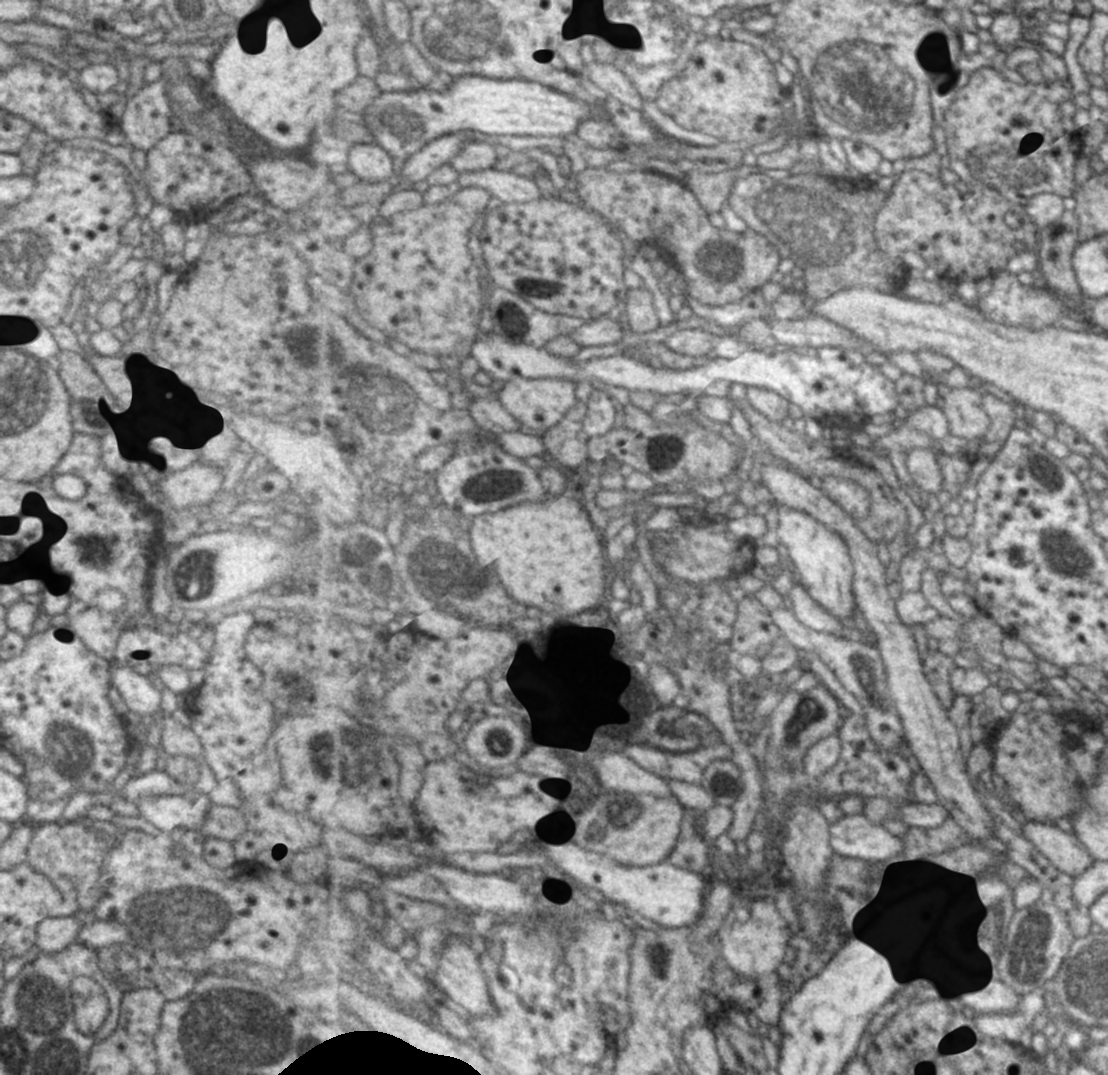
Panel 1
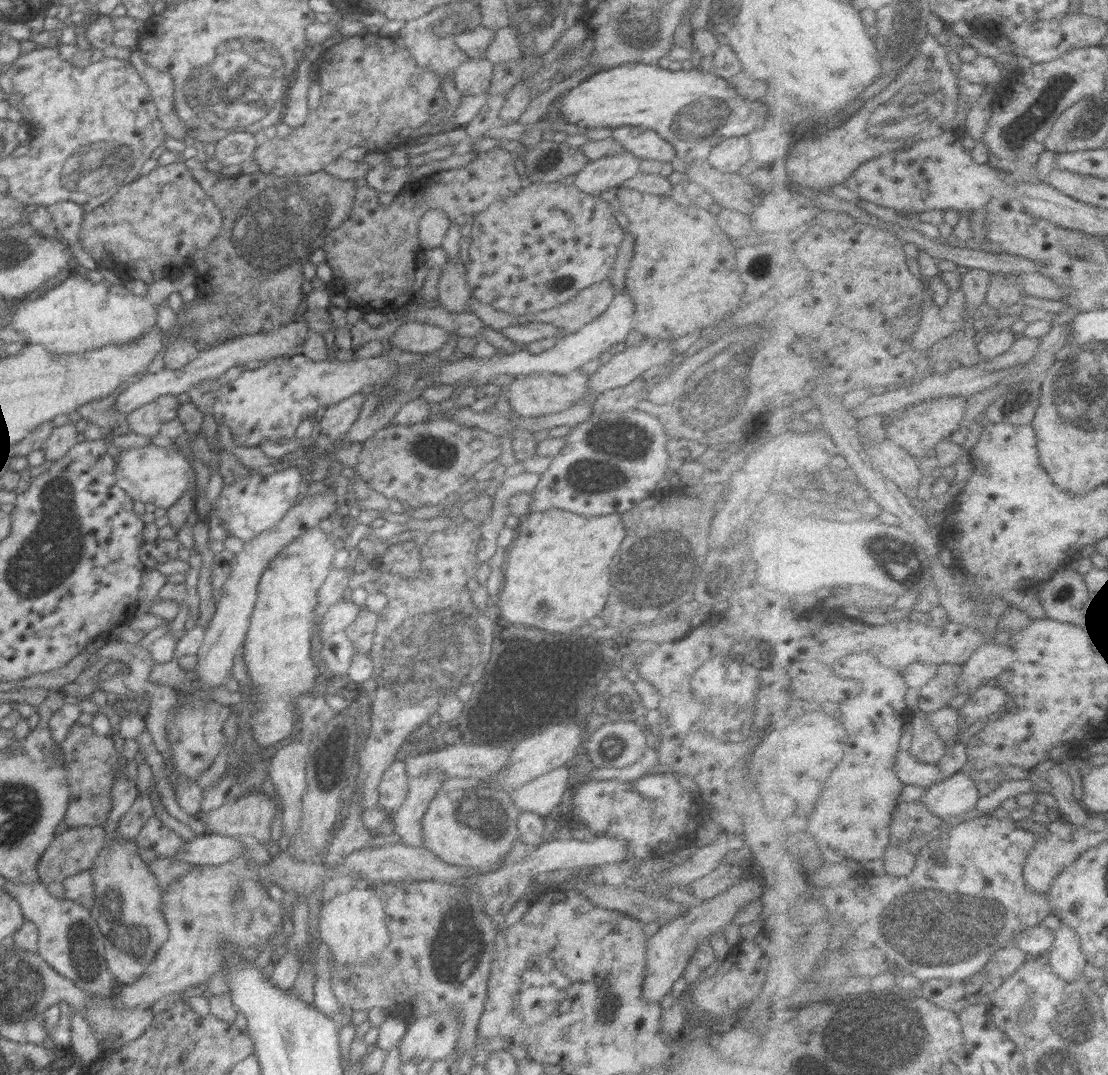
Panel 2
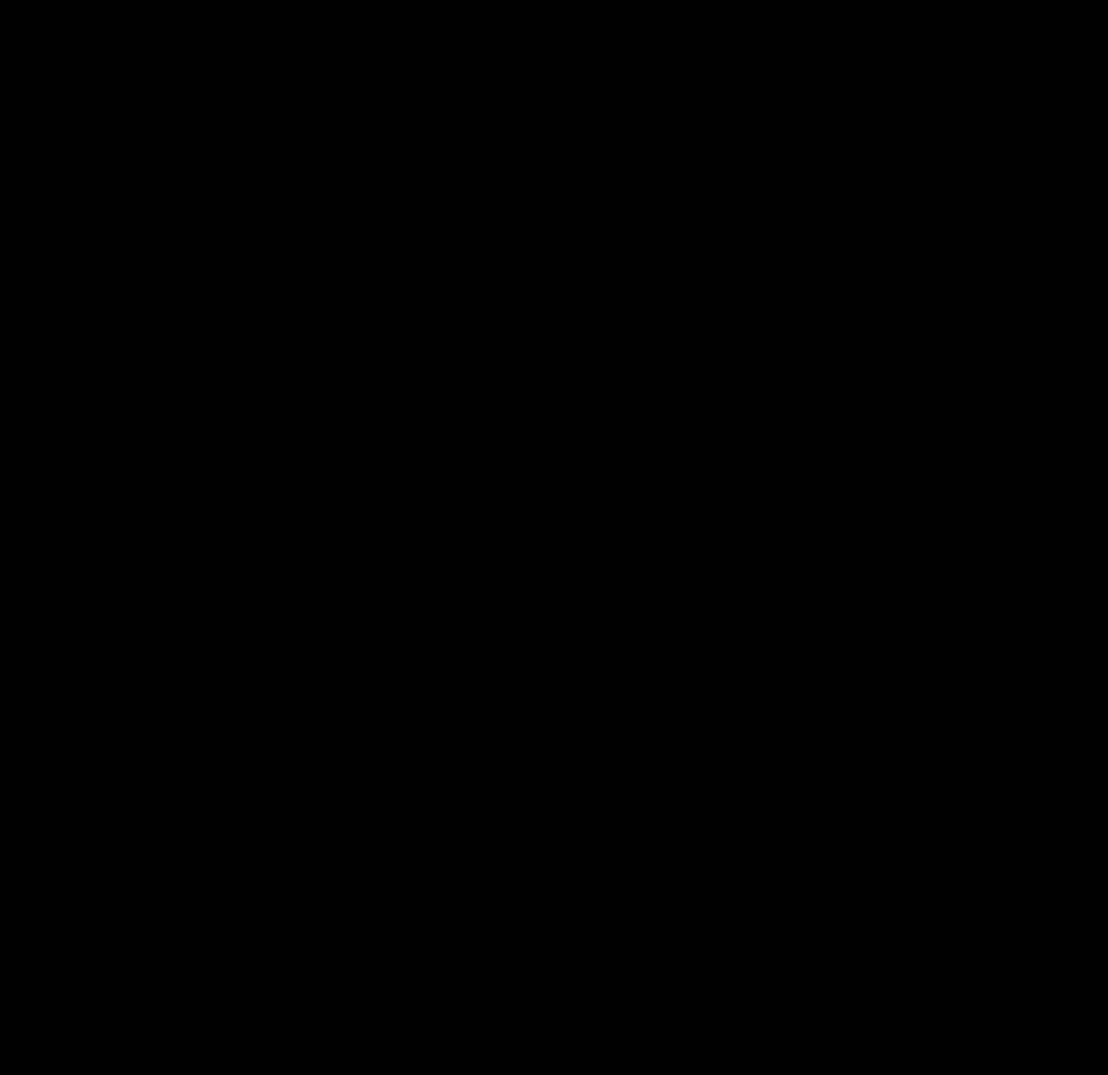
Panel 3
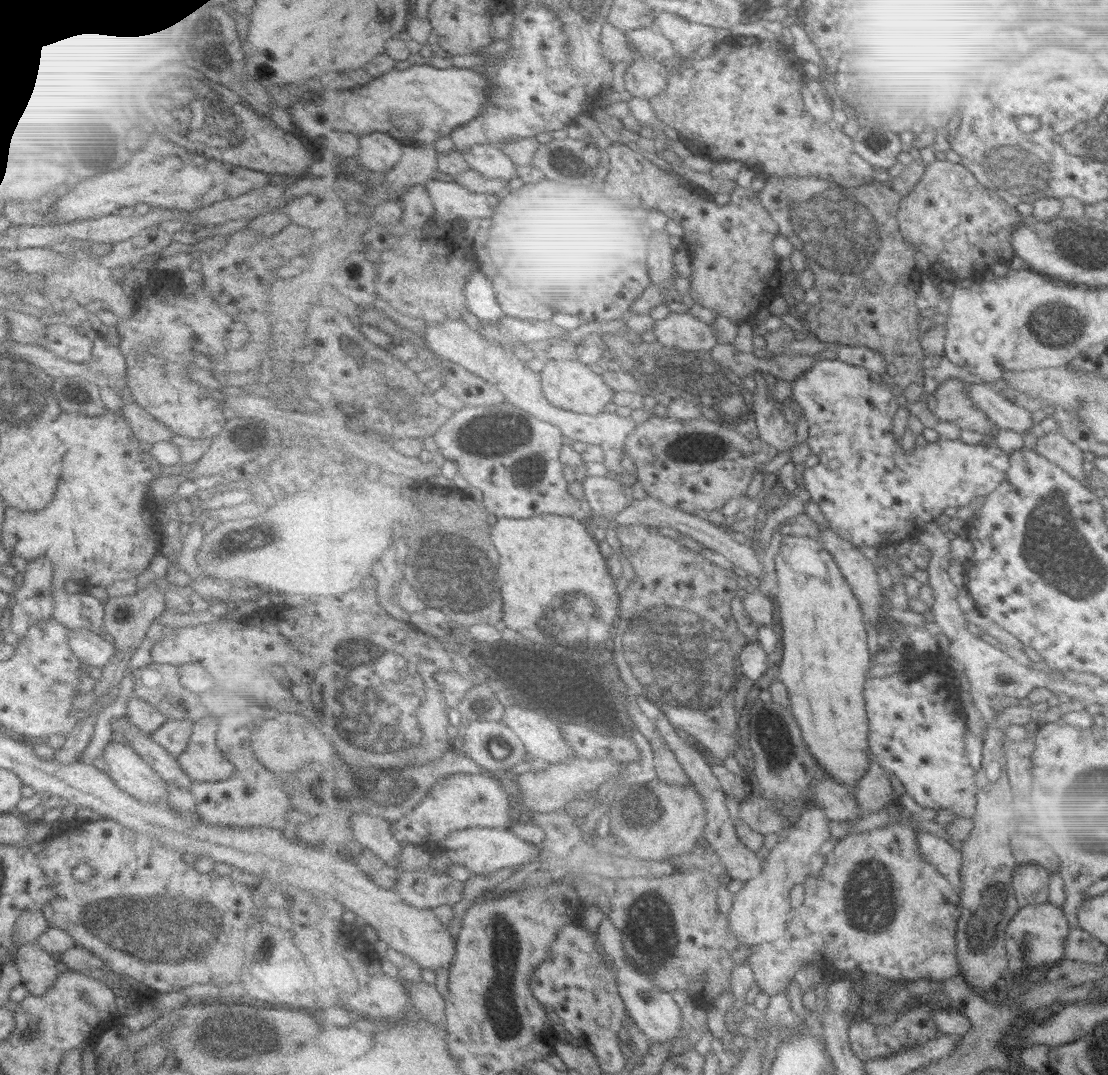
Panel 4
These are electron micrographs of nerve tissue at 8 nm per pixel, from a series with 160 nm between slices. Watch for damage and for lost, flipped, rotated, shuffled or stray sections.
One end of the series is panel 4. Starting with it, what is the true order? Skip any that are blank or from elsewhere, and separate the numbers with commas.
4, 2, 1

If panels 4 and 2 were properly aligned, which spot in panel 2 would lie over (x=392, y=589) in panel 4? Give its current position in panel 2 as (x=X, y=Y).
(x=715, y=589)

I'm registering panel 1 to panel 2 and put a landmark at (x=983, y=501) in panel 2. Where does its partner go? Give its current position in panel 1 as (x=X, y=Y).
(x=117, y=506)

